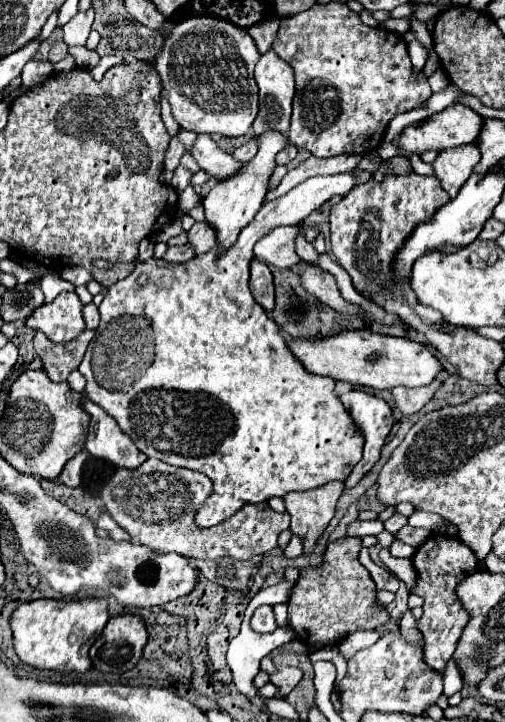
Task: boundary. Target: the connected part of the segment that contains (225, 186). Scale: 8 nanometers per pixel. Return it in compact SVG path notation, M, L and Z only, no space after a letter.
M266 131L262 135L256 137L258 141L258 153L254 155L254 159L250 159L248 163L244 163L234 175L230 175L228 179L218 181L218 185L206 195L206 199L202 201L204 211L206 211L206 221L216 227L218 233L218 245L222 249L230 247L240 231L252 221L252 217L258 213L260 205L264 203L264 197L268 193L268 179L272 177L274 169L276 169L276 155L280 153L280 149L288 147L288 137L280 131Z

